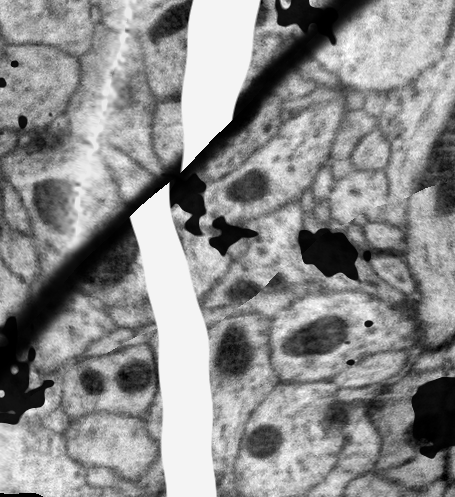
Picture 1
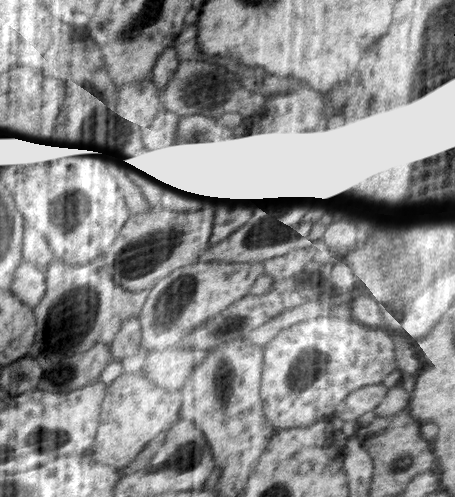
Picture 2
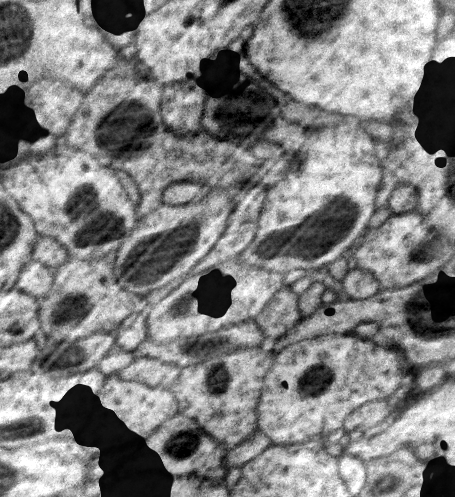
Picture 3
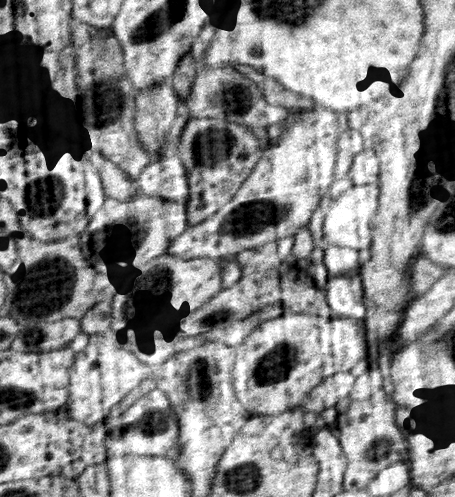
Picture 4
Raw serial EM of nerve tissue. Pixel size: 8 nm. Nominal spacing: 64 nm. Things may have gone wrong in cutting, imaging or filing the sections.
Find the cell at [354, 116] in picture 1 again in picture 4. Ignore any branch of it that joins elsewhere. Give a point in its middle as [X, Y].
[352, 142]

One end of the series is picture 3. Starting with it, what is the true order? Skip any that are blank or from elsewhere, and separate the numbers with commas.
3, 2, 4, 1

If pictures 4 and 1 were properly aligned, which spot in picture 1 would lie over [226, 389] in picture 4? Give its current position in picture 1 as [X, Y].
[261, 353]

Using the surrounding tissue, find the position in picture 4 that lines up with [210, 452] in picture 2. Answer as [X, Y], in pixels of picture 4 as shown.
[180, 421]

